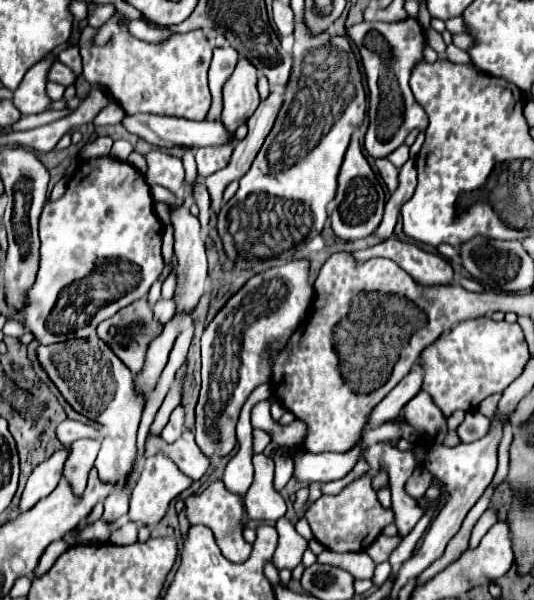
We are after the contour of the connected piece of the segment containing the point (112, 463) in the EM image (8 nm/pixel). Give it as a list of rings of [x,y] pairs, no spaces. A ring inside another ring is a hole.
[[[98,337],[72,339],[54,345],[42,345],[36,349],[38,361],[62,397],[80,415],[94,419],[104,427],[106,437],[96,459],[96,469],[104,481],[124,481],[132,469],[136,457],[136,429],[142,419],[142,411],[148,395],[136,389],[136,377],[116,357],[116,353]]]

